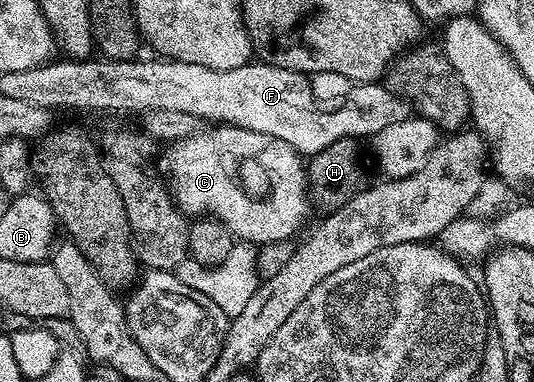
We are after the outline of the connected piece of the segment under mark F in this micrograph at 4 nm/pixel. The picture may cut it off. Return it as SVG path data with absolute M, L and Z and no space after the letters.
M157 59L157 67L153 67L153 95L161 99L161 111L189 113L209 123L267 133L287 141L303 157L319 153L319 149L327 149L327 145L343 137L378 135L387 125L411 115L410 104L380 82L350 86L338 107L324 111L309 83L310 76L302 71L279 69L264 61L250 61L237 69L213 70L190 62Z

